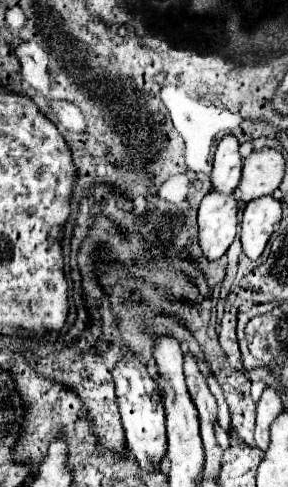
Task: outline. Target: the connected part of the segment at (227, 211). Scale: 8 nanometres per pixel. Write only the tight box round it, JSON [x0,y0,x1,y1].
[198,191,236,261]

